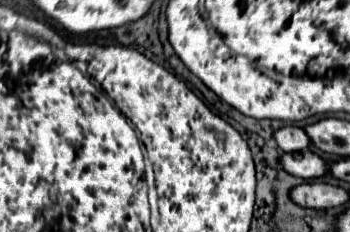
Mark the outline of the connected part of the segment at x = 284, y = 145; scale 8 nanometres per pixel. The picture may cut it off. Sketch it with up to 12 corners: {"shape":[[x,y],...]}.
{"shape":[[284,126],[274,140],[284,152],[306,150],[310,140],[298,126]]}

